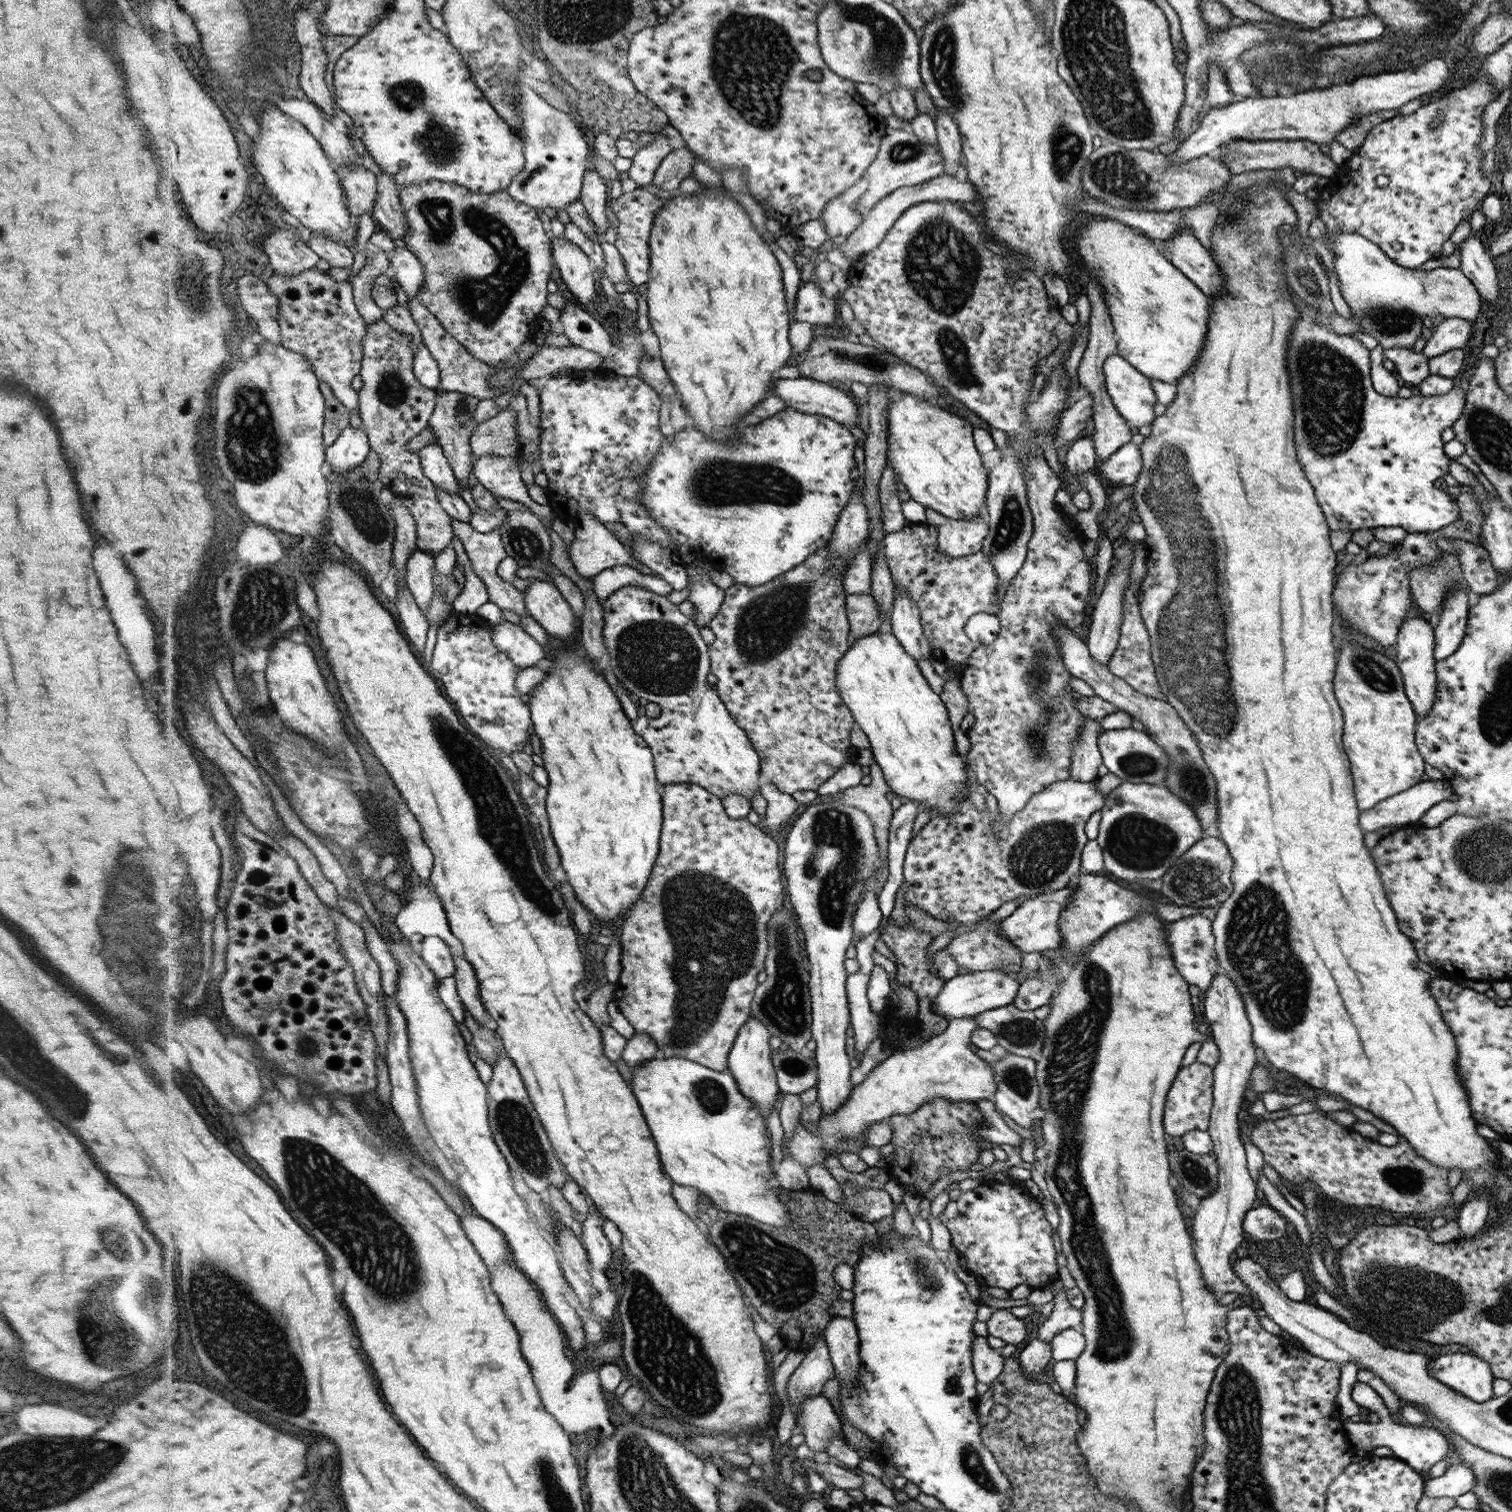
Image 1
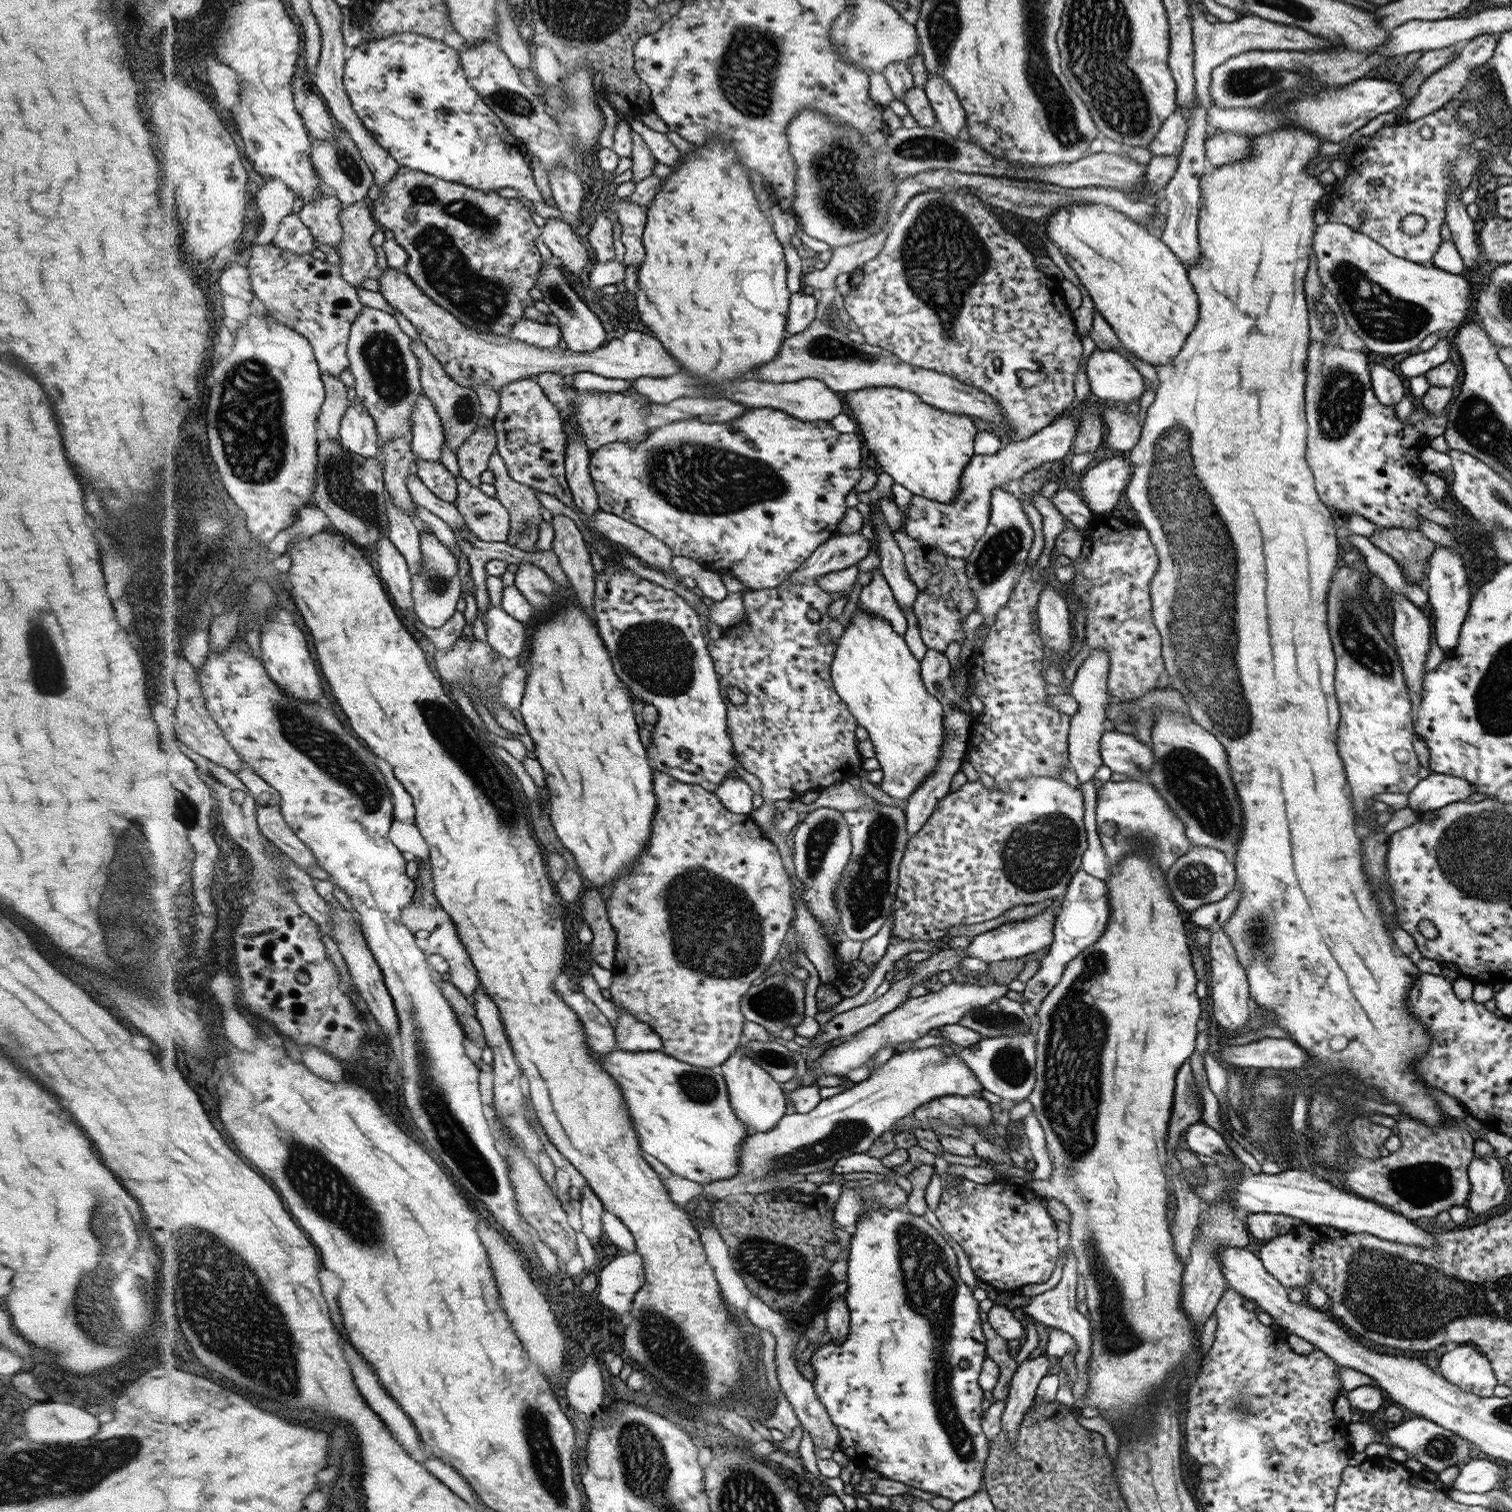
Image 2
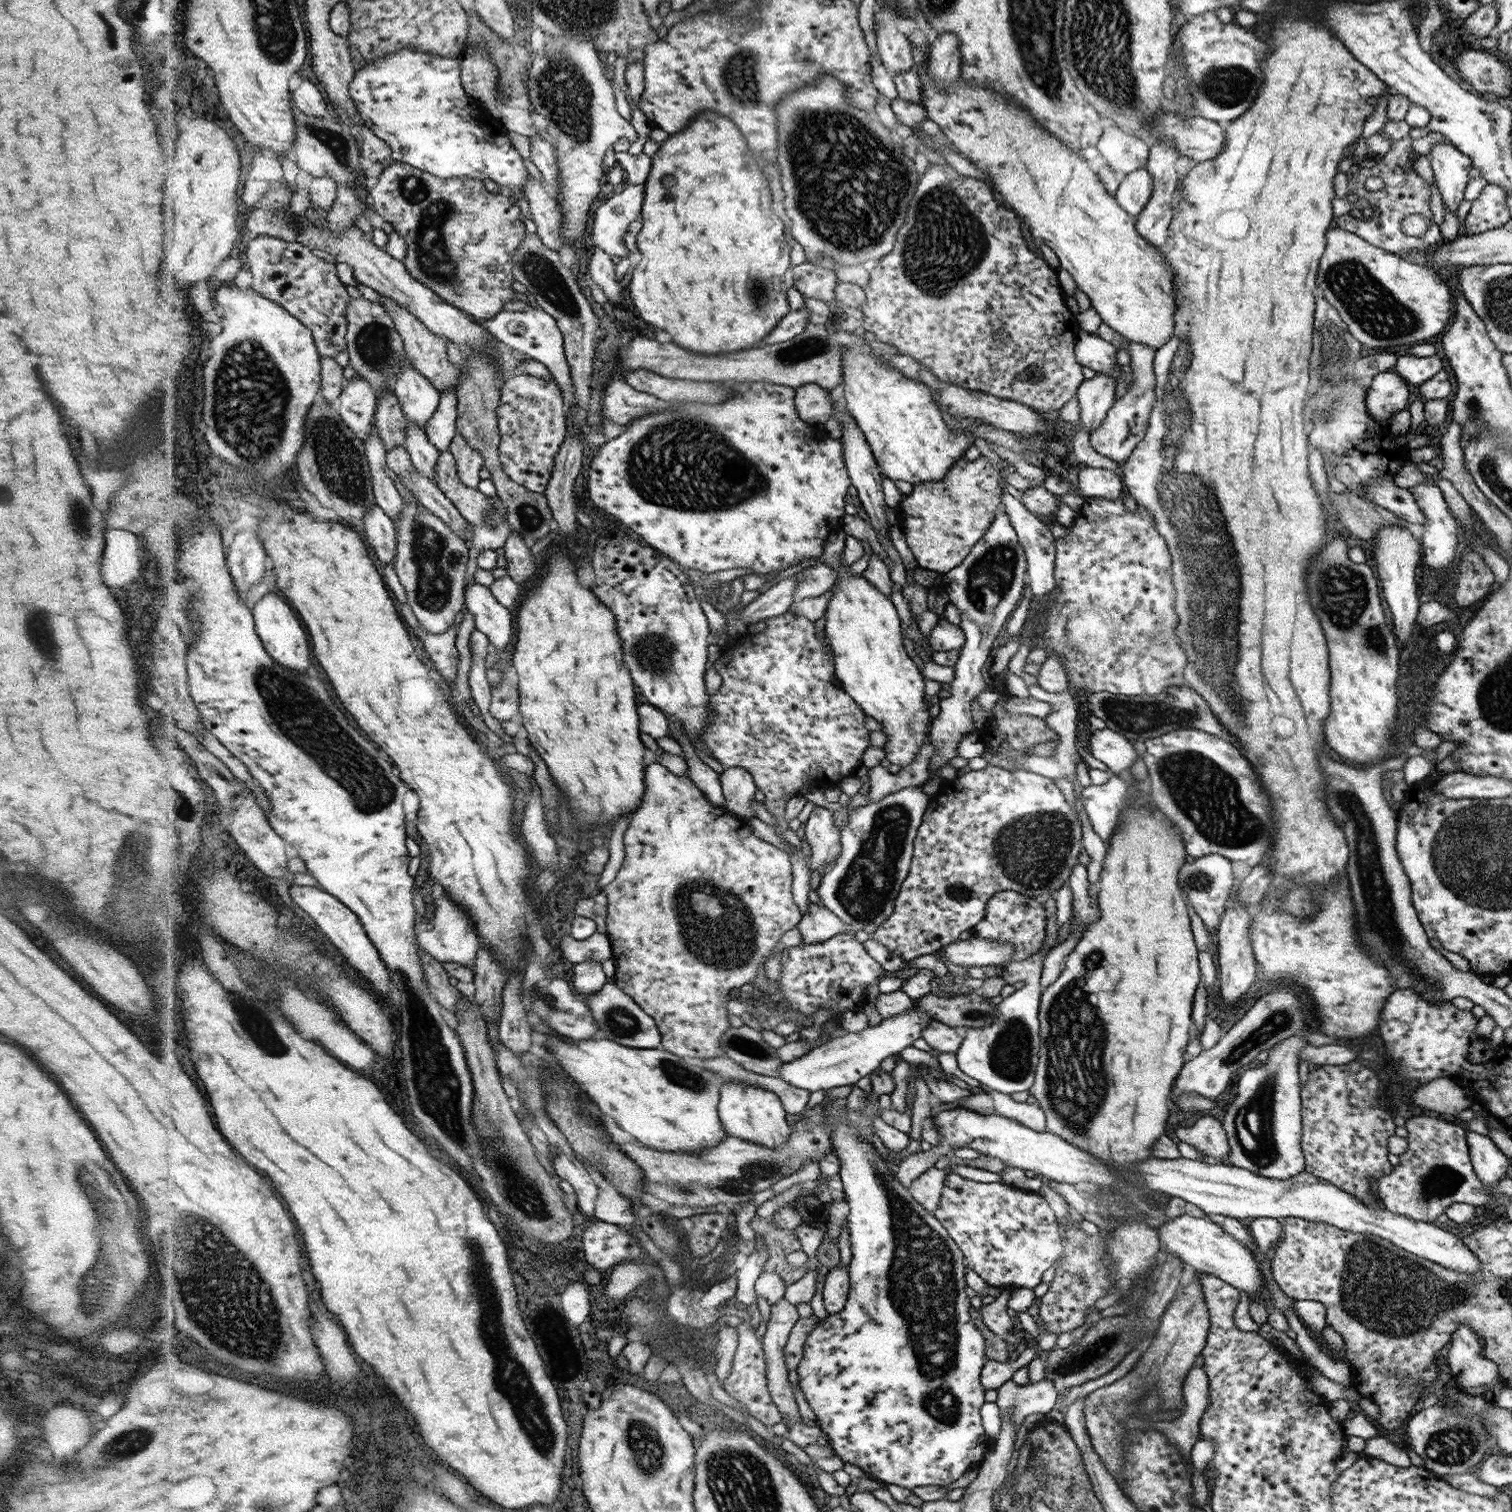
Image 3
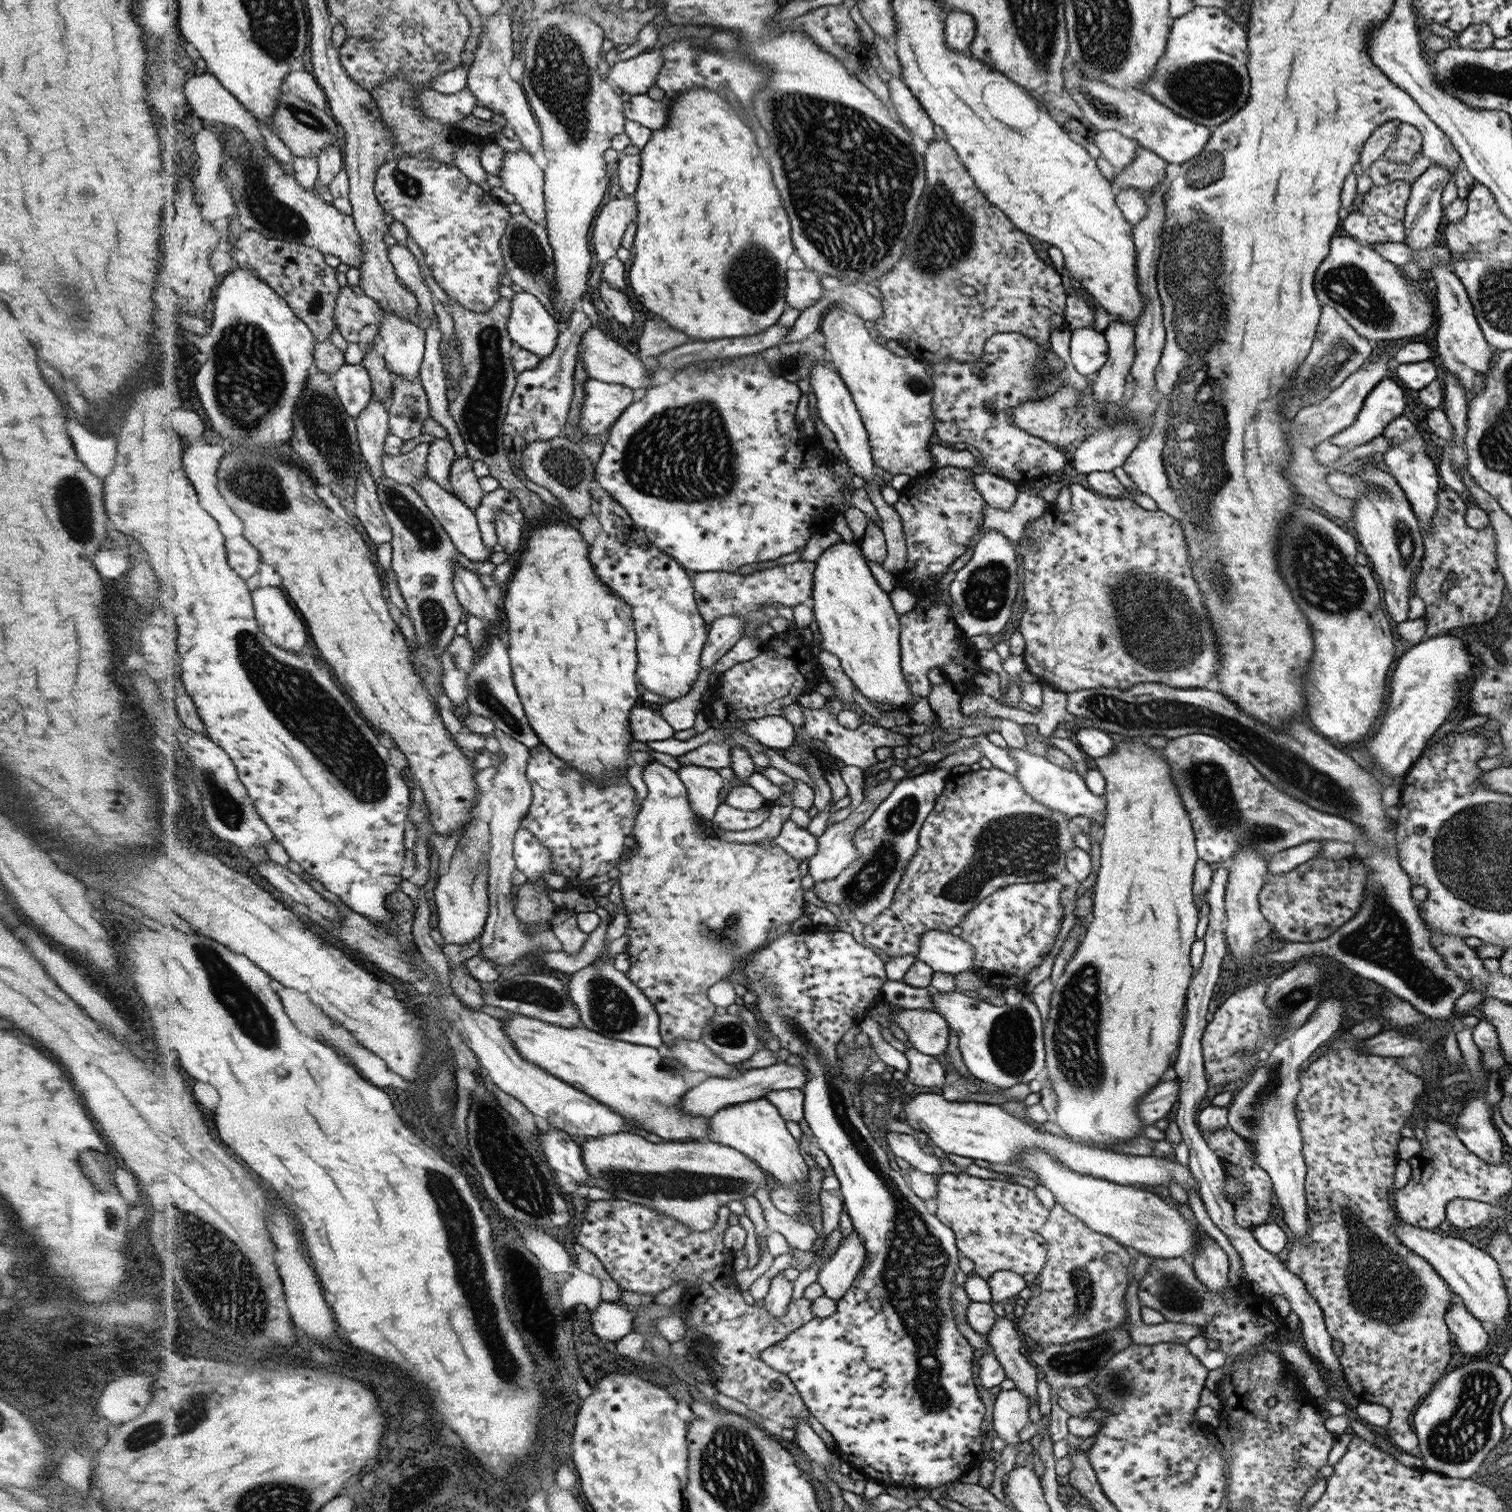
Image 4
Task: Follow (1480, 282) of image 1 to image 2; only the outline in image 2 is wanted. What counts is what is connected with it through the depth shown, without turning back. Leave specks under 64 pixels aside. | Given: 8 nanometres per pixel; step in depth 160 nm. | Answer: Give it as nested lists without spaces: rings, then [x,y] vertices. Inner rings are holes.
[[[1452,194],[1448,197],[1446,204],[1446,224],[1452,234],[1452,242],[1462,256],[1466,267],[1474,268],[1478,266],[1480,258],[1480,246],[1476,234],[1475,220],[1468,216],[1467,208],[1461,202],[1461,196]]]

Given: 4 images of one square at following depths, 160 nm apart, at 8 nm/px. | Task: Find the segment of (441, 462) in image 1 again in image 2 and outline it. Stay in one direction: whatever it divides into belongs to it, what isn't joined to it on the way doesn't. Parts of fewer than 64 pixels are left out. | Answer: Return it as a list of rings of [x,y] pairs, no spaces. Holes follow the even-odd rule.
[[[423,392],[415,400],[412,411],[412,452],[416,459],[440,461],[445,434],[441,418],[434,408],[432,399]]]

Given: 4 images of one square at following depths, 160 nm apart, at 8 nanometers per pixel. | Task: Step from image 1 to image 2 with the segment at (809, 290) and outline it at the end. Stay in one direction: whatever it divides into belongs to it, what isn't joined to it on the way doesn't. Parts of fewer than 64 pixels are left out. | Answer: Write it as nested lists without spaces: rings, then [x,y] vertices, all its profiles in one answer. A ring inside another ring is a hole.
[[[802,290],[792,294],[791,314],[788,318],[788,332],[795,335],[811,327],[819,318],[818,296],[812,291]]]

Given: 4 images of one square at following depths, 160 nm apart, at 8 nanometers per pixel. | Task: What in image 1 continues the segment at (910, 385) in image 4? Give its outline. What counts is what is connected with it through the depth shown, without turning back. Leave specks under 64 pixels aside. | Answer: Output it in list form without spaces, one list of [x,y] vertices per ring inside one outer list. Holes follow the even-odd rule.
[[[903,394],[889,400],[887,406],[887,461],[890,462],[897,480],[904,484],[912,499],[933,512],[953,519],[971,519],[985,515],[988,478],[981,454],[974,441],[974,428],[968,419],[950,413],[938,405],[932,405],[916,395]]]

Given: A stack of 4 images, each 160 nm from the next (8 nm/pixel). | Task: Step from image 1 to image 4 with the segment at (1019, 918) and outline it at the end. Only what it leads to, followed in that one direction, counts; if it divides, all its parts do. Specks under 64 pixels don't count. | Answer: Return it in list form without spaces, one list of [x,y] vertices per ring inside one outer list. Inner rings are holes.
[[[929,931],[920,938],[918,960],[931,966],[933,971],[954,975],[973,968],[975,950],[967,940],[949,932]]]

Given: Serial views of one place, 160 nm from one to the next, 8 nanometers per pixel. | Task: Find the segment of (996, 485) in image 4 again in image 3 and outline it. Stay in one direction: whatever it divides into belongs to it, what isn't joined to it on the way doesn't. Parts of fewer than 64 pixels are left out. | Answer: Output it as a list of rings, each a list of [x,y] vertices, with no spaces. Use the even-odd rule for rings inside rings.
[[[1007,490],[1002,494],[1001,510],[1005,511],[1008,518],[1011,519],[1011,525],[1015,527],[1021,545],[1024,547],[1024,550],[1027,550],[1028,578],[1033,592],[1032,594],[1036,596],[1050,594],[1055,588],[1055,538],[1050,525],[1043,523],[1039,517],[1034,516],[1022,504],[1021,500],[1012,496]]]

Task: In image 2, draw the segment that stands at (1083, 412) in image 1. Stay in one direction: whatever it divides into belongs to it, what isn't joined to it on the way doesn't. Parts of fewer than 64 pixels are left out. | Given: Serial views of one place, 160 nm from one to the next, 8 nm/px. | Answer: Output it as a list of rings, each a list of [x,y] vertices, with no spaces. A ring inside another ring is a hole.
[[[1062,417],[1055,419],[1047,426],[1046,429],[1039,430],[1034,436],[1027,438],[1026,441],[1012,443],[1005,442],[1003,449],[1000,449],[992,456],[978,456],[972,458],[970,464],[963,470],[962,485],[960,485],[959,493],[956,498],[949,503],[925,499],[924,495],[913,495],[910,499],[910,506],[906,512],[907,521],[902,530],[910,535],[911,538],[923,542],[926,546],[931,546],[934,550],[949,556],[950,558],[967,559],[974,552],[976,543],[987,532],[987,526],[990,524],[991,505],[993,491],[999,486],[1005,486],[1011,480],[1020,480],[1025,474],[1031,472],[1033,468],[1040,467],[1046,462],[1054,462],[1062,460],[1066,453],[1072,448],[1075,439],[1079,421],[1077,418]]]

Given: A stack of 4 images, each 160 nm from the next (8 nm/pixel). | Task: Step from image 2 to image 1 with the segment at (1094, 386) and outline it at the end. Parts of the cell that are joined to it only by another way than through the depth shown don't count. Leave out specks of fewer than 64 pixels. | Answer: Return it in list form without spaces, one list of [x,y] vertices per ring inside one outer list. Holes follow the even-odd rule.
[[[1118,354],[1103,362],[1103,373],[1107,393],[1126,422],[1138,428],[1150,425],[1157,417],[1150,379]]]

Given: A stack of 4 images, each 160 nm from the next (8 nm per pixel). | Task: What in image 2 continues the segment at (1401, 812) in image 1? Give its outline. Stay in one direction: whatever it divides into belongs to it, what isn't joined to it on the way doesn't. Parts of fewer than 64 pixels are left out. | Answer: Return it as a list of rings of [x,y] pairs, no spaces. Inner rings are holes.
[[[1431,772],[1408,794],[1408,807],[1418,814],[1466,801],[1476,790],[1470,782],[1454,775]]]

